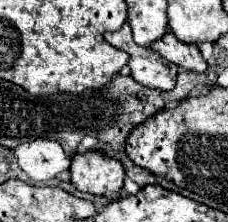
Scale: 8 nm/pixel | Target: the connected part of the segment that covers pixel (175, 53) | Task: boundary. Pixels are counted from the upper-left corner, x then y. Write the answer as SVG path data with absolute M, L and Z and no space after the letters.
M168 32L162 40L154 42L154 46L150 46L150 48L154 52L158 52L162 58L166 58L168 62L172 62L172 64L176 64L184 70L202 74L208 68L208 64L202 58L198 46L196 44L182 44L172 32Z

